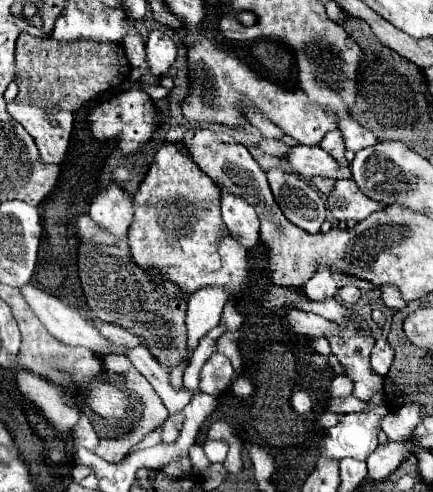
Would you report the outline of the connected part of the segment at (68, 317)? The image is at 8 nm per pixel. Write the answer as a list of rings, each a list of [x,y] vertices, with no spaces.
[[[29,283],[21,287],[21,293],[55,339],[71,347],[87,347],[103,355],[109,353],[109,345],[103,341],[99,329],[91,321],[87,321],[79,311],[71,309],[61,299]]]

